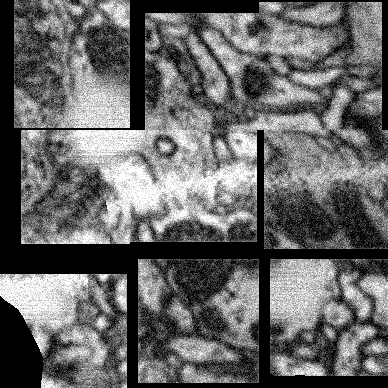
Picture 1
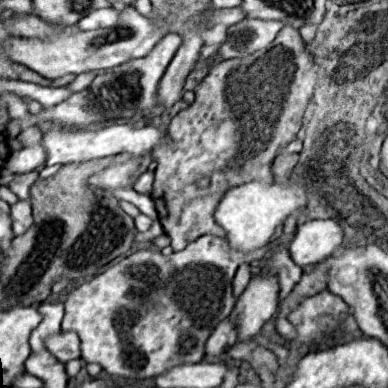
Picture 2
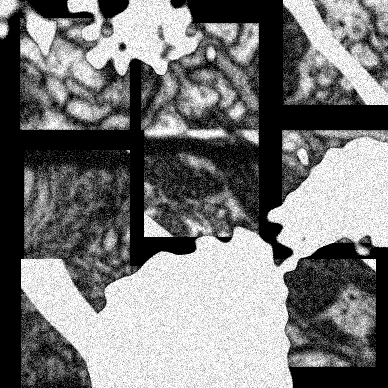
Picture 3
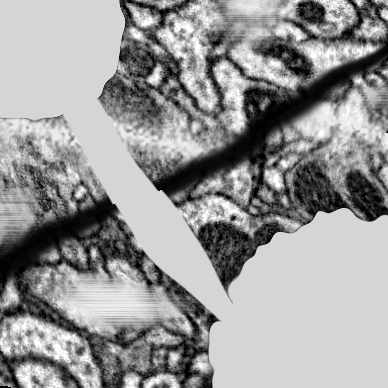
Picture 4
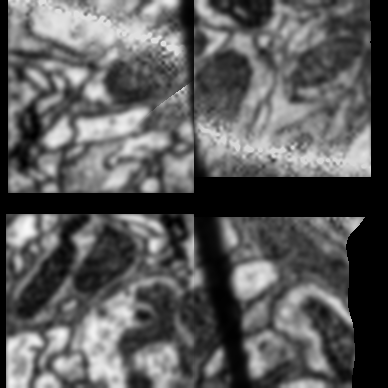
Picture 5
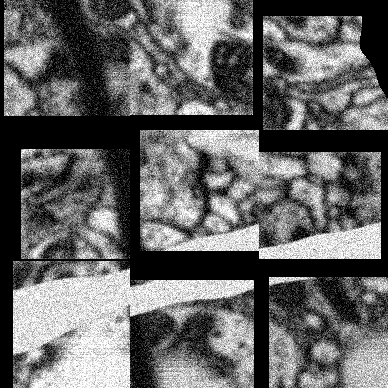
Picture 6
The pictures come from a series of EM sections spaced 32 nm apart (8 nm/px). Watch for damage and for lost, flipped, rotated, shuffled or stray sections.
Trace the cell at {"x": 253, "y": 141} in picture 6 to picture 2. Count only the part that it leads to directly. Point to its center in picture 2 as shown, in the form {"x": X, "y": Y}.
{"x": 122, "y": 176}

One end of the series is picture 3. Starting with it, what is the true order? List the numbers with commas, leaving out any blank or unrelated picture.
3, 1, 2, 5, 4, 6

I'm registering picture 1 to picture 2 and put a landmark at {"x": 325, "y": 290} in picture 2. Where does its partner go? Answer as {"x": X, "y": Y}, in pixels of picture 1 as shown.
{"x": 77, "y": 322}

